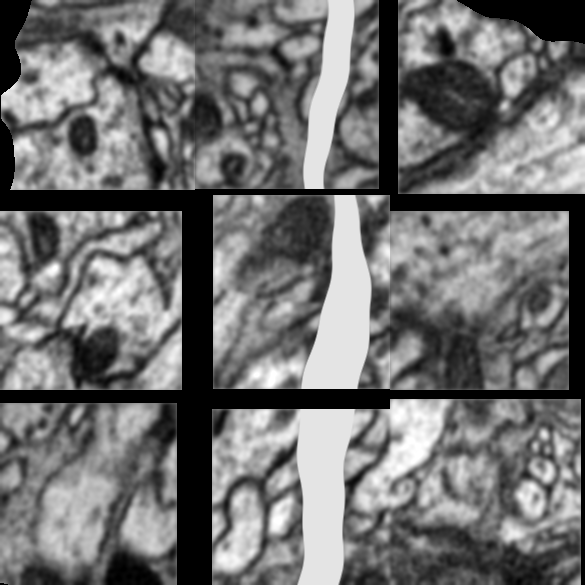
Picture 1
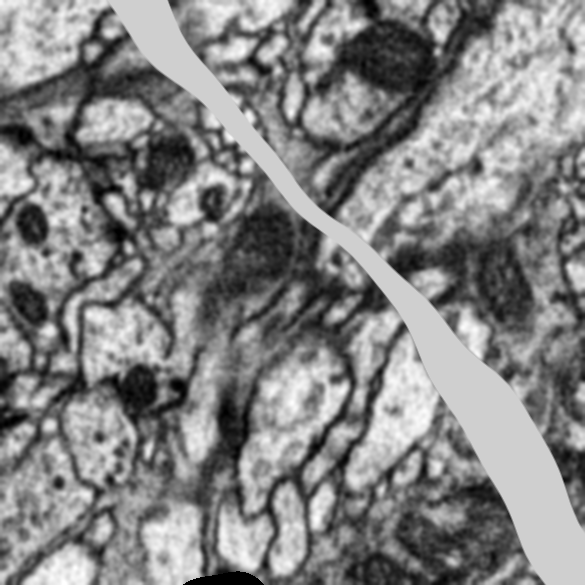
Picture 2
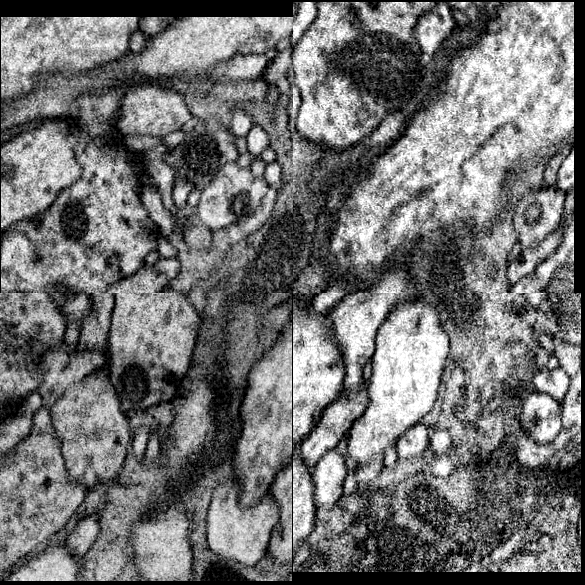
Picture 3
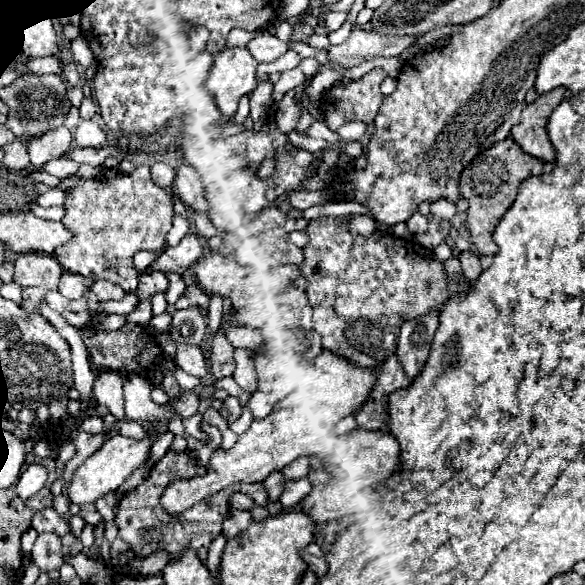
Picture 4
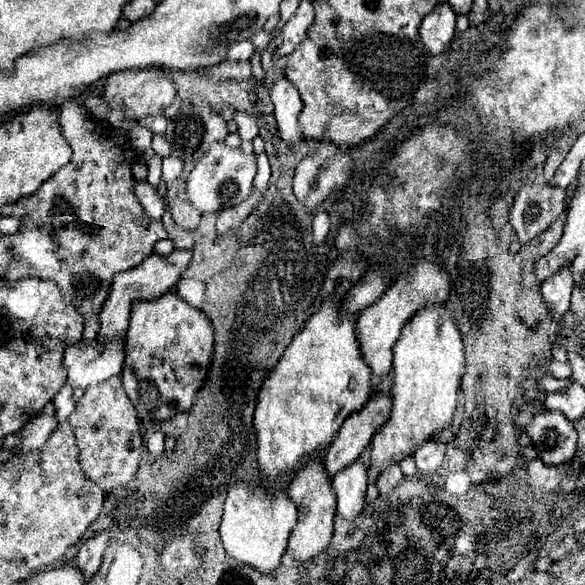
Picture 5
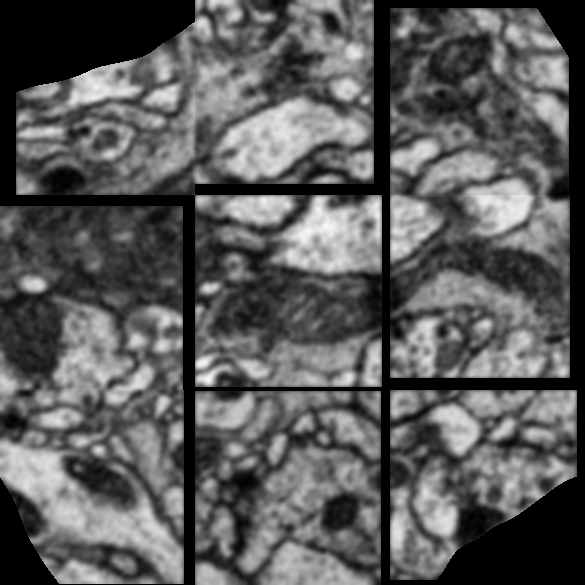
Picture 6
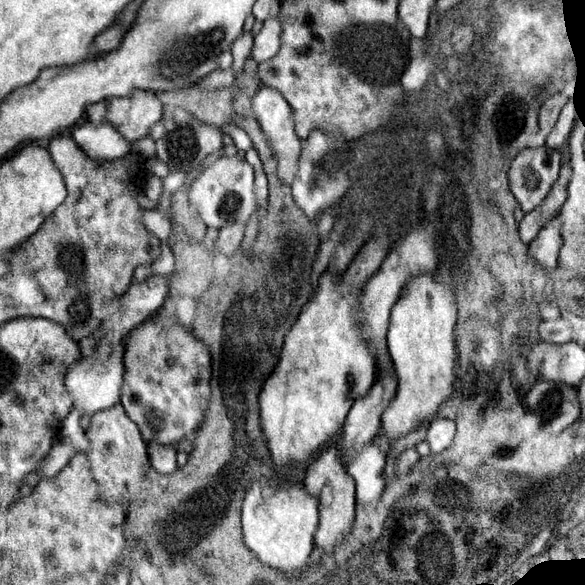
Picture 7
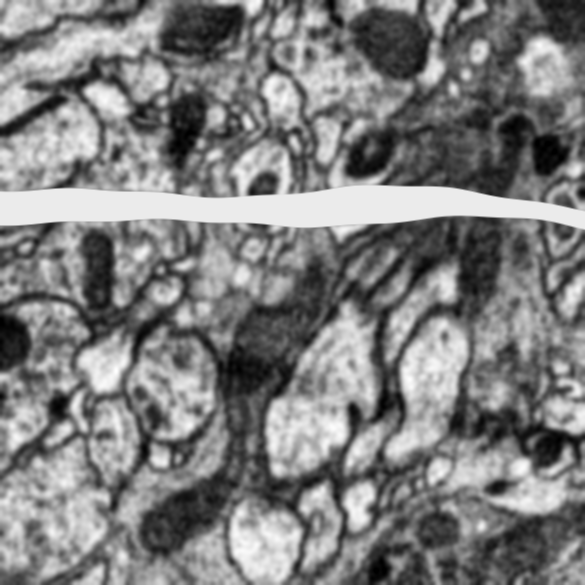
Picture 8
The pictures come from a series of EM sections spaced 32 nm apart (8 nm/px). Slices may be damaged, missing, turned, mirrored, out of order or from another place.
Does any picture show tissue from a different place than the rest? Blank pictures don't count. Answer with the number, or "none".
4

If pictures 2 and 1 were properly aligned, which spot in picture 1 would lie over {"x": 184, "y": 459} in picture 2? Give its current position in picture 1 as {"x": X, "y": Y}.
{"x": 112, "y": 433}

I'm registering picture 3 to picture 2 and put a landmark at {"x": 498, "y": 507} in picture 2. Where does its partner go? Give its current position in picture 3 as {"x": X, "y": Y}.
{"x": 503, "y": 481}

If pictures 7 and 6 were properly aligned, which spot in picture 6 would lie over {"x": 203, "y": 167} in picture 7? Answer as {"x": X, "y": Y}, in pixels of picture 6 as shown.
{"x": 206, "y": 426}

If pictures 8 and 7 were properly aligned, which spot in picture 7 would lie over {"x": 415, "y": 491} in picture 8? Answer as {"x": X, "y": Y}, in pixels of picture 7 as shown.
{"x": 422, "y": 456}

